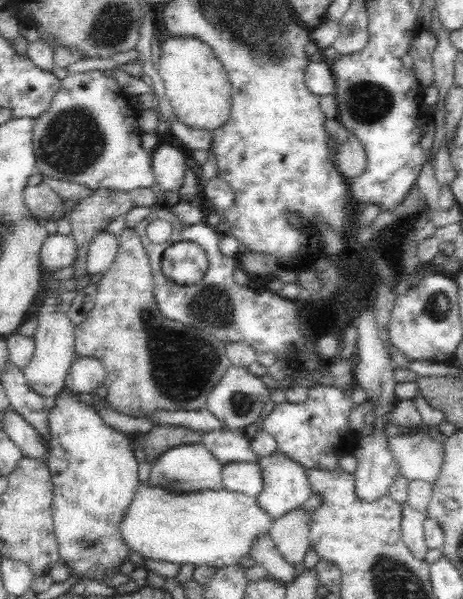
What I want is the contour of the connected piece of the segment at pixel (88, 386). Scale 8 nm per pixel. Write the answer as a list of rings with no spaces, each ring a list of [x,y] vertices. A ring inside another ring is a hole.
[[[82,357],[72,363],[64,386],[69,391],[83,394],[95,392],[106,378],[104,365],[95,357]]]

